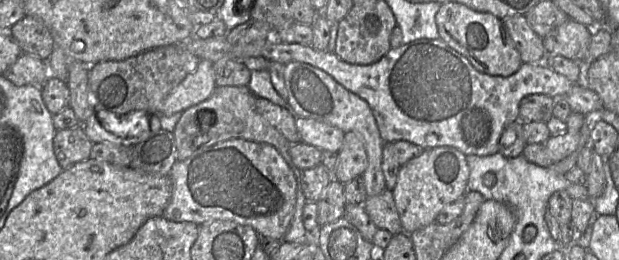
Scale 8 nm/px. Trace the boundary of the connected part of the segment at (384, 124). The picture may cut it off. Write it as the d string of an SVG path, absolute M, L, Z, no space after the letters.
M225 36L207 39L189 37L177 45L199 59L212 63L220 60L234 60L243 63L250 57L263 57L270 62L279 62L283 65L290 62L312 65L329 74L347 90L368 103L375 117L380 136L385 143L404 140L414 143L422 149L449 146L458 149L466 156L489 156L499 152L499 141L504 129L519 120L519 106L523 98L533 94L562 98L576 84L546 64L523 63L518 71L509 77L481 73L472 66L467 58L451 48L441 38L421 38L397 48L391 48L379 61L368 65L351 64L339 58L334 52L319 51L311 46L283 43L278 40L232 45Z

